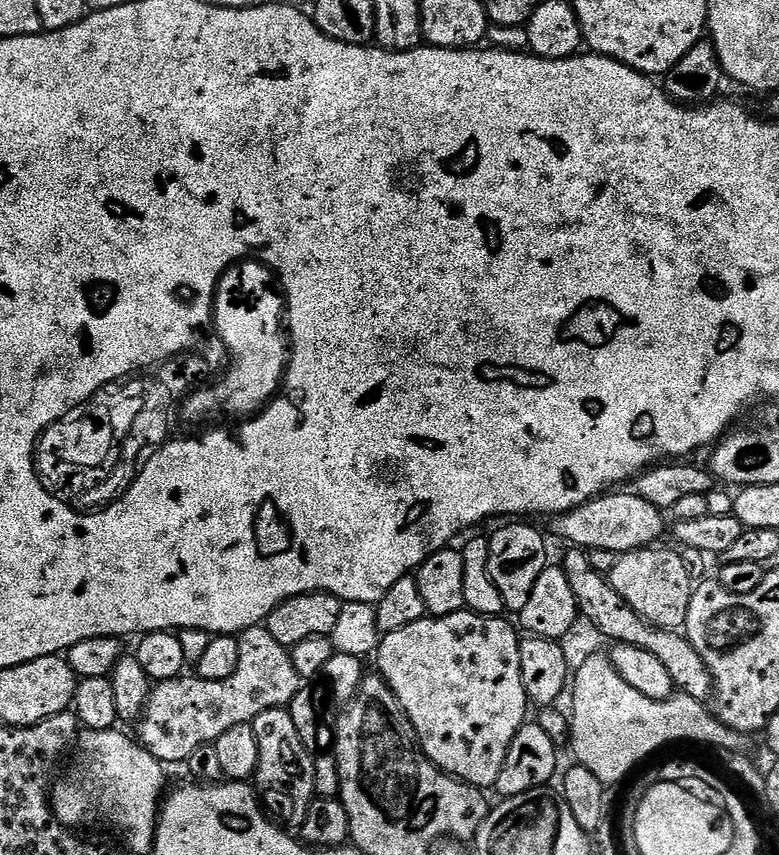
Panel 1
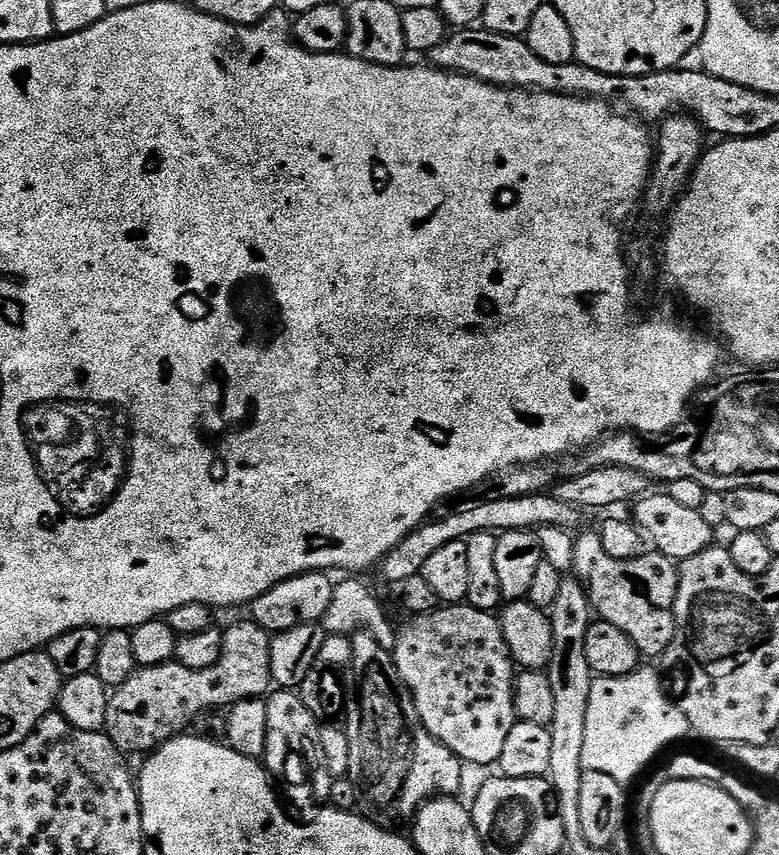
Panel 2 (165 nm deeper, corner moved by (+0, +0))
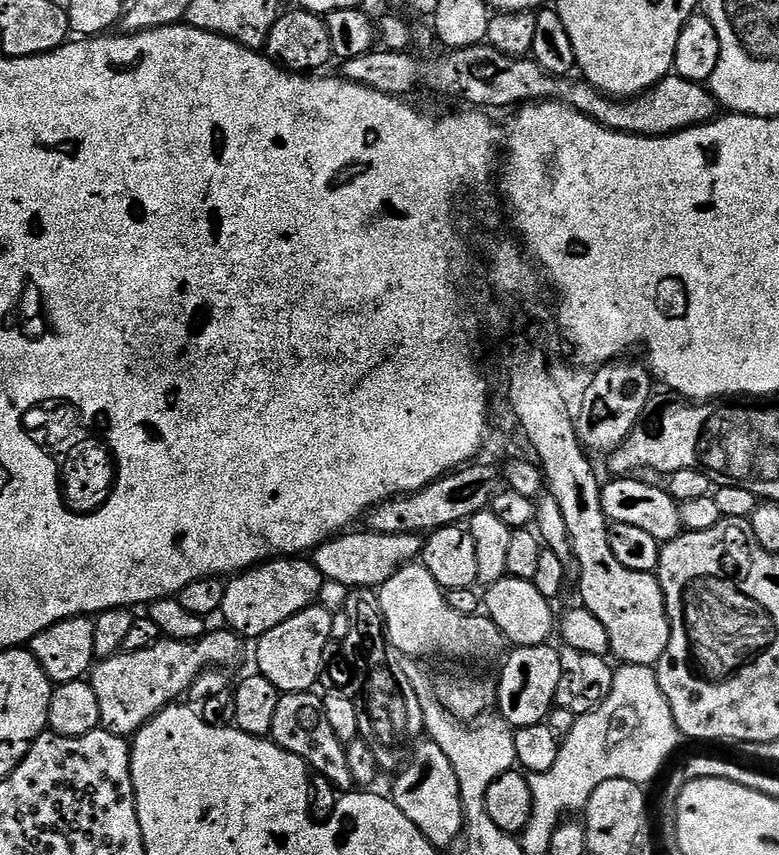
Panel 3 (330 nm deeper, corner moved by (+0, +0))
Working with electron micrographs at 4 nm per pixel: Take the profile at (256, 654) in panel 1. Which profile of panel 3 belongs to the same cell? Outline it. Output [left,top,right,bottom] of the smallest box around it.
[90,630,242,737]

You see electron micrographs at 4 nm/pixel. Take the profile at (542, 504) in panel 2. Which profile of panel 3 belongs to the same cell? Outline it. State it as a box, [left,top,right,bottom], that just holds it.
[314,530,422,590]

